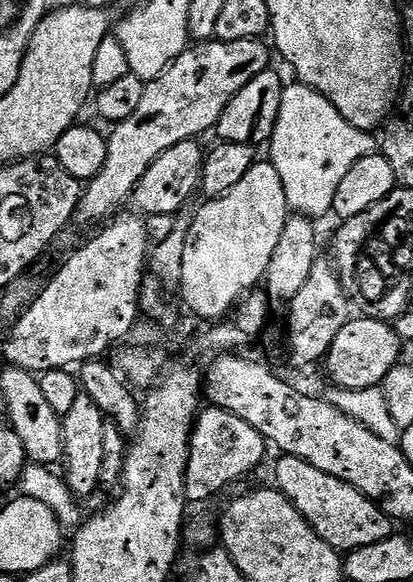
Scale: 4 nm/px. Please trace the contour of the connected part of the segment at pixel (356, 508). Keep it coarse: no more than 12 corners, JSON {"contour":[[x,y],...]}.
{"contour":[[297,456],[274,485],[325,544],[350,552],[393,520],[357,488]]}

